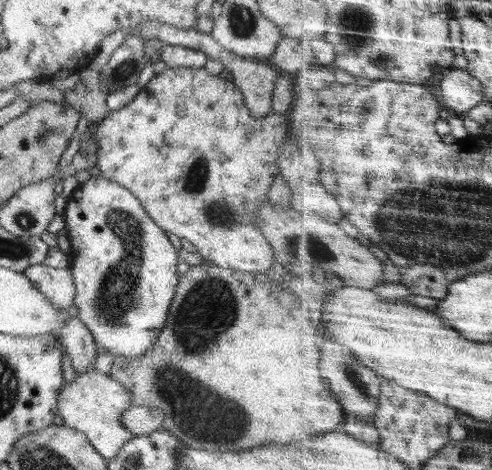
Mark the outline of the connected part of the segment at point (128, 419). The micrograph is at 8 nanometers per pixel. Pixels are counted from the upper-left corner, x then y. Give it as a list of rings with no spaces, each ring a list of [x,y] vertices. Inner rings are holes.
[[[130,406],[122,412],[121,422],[136,436],[151,434],[162,429],[165,413],[158,408]]]

